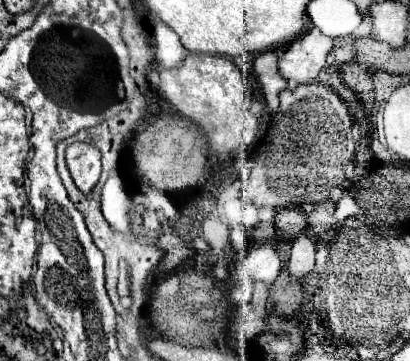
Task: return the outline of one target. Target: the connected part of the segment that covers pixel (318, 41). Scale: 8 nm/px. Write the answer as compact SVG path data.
M318 28L308 30L304 36L296 38L296 42L292 42L278 60L278 70L282 78L294 80L298 84L308 84L316 80L320 70L326 66L326 56L332 46L334 40L324 36Z

